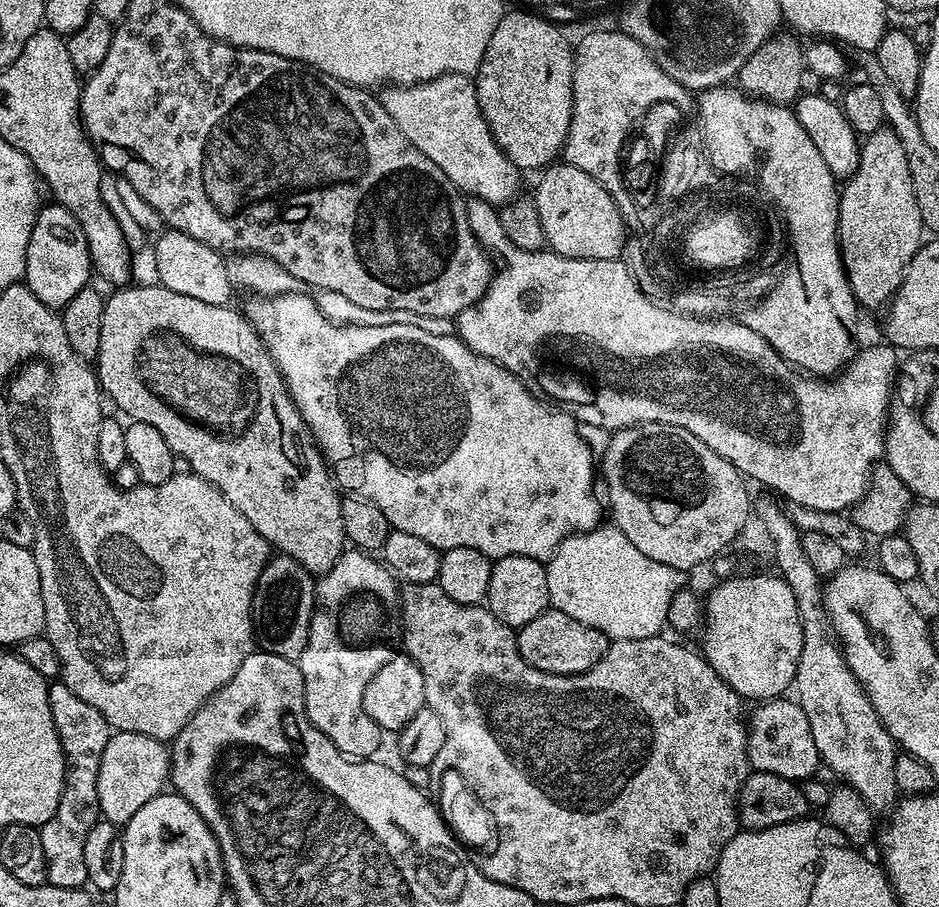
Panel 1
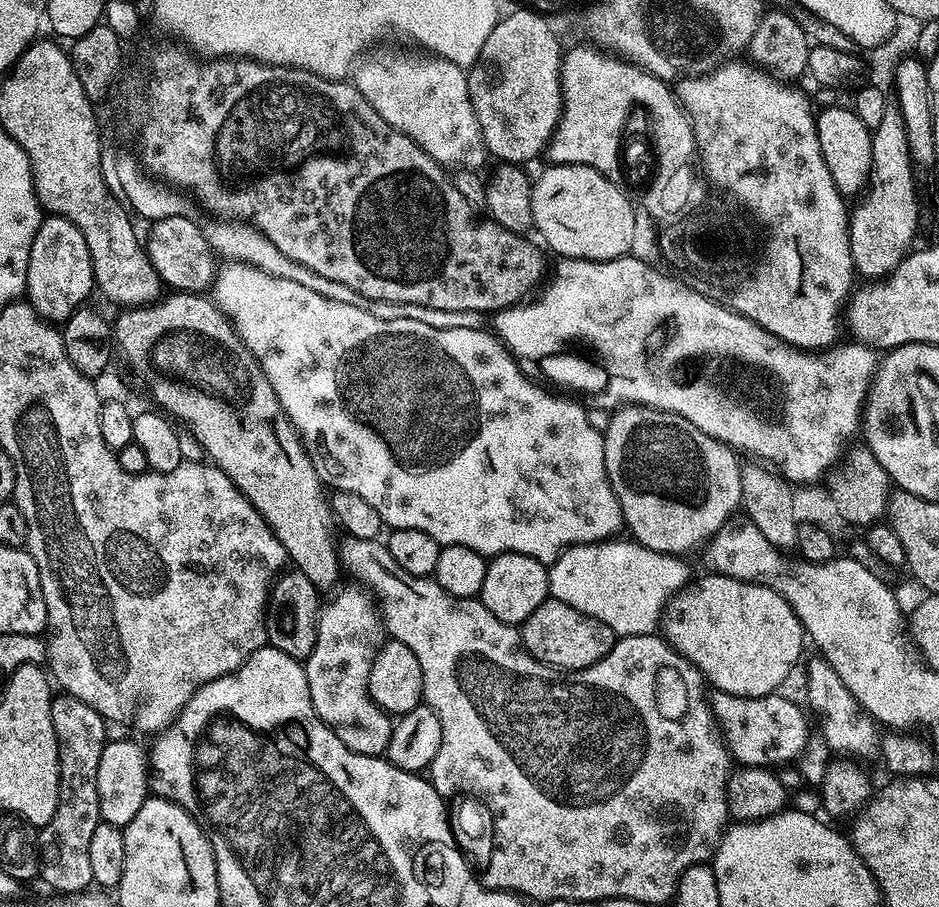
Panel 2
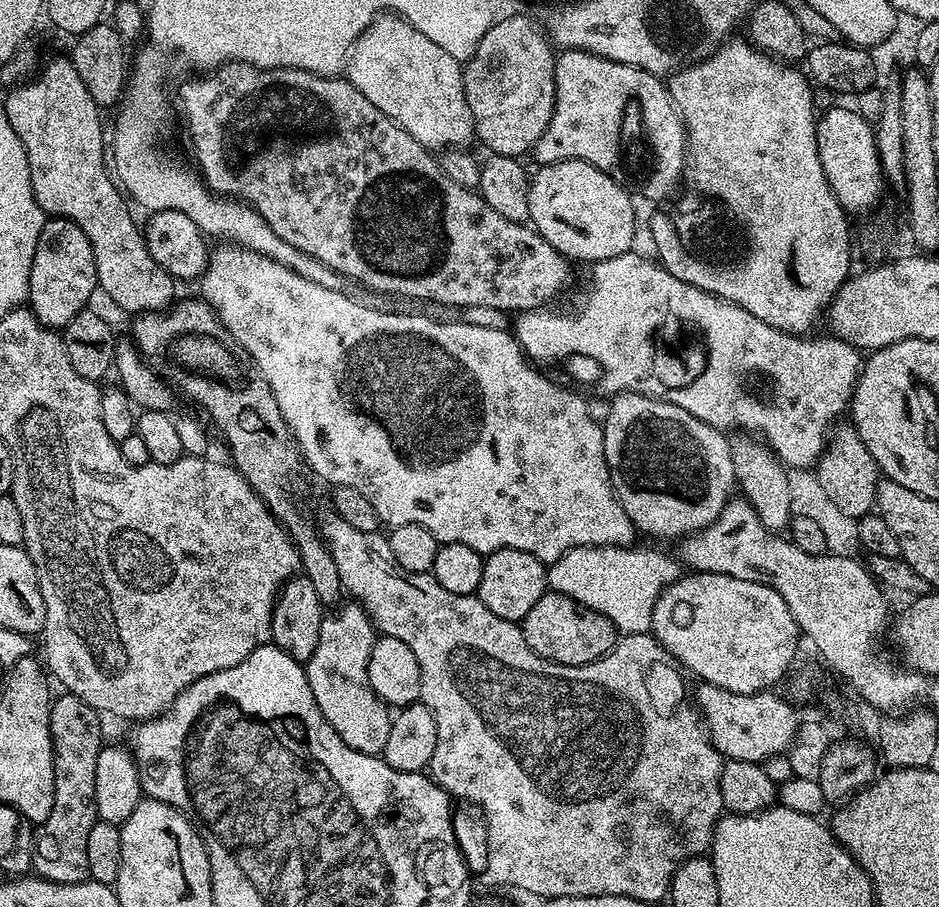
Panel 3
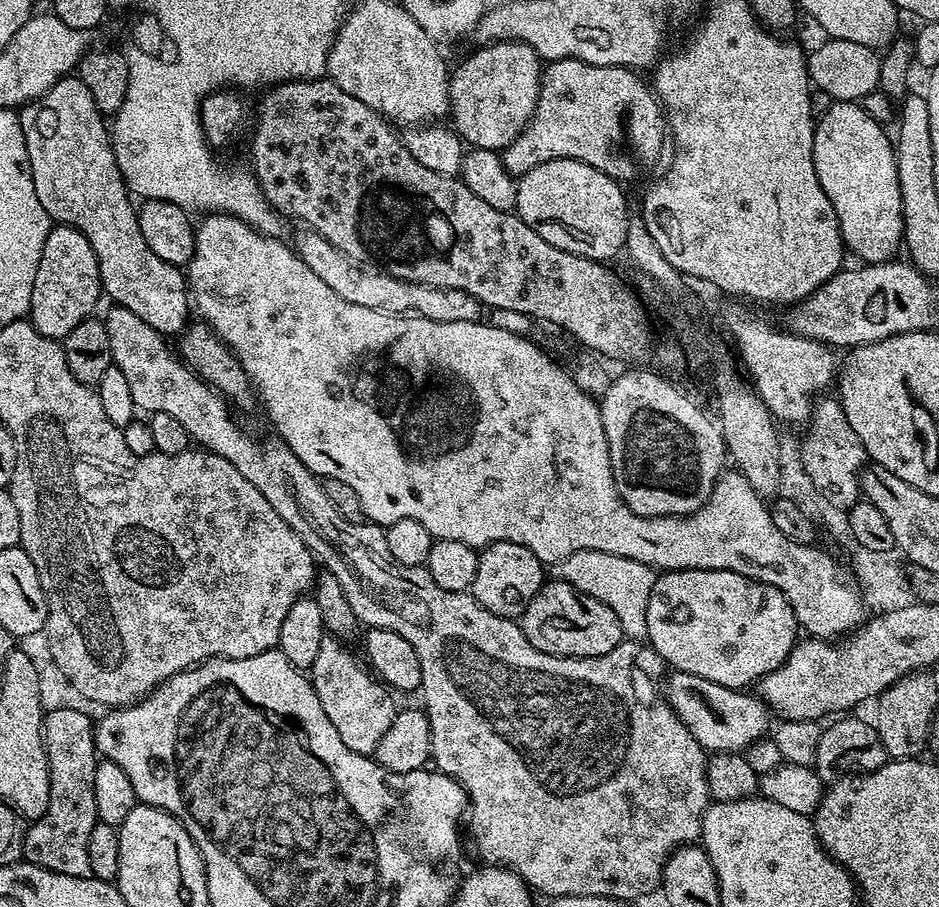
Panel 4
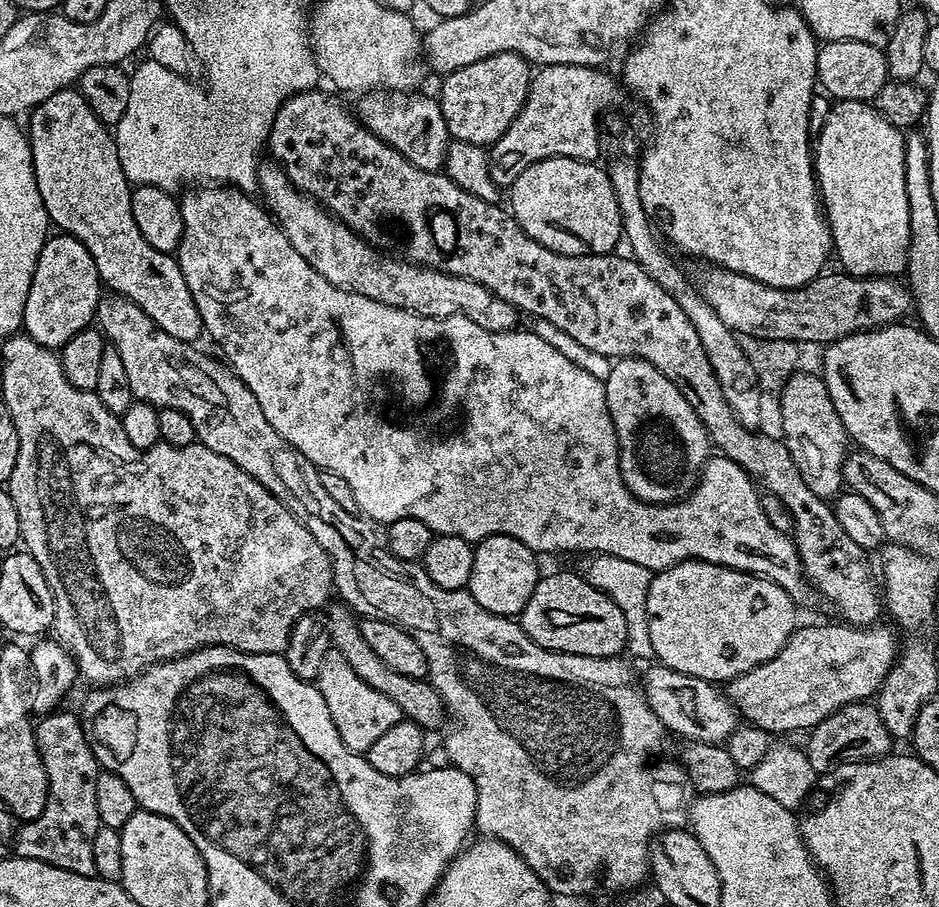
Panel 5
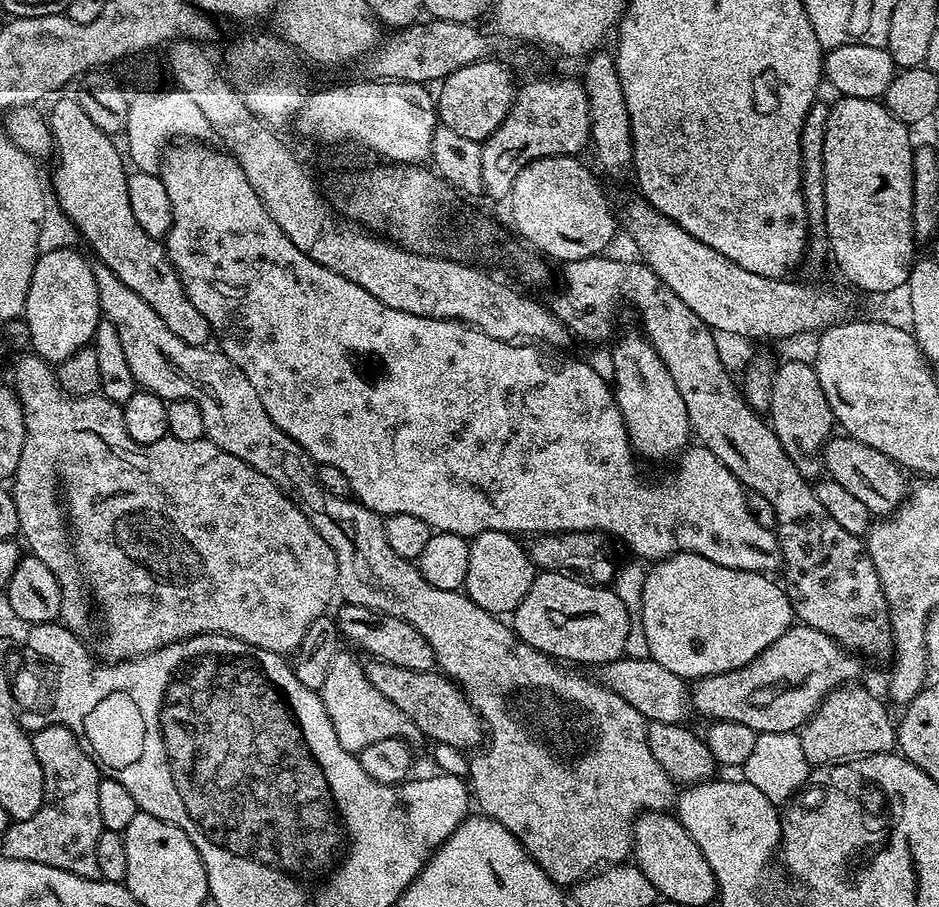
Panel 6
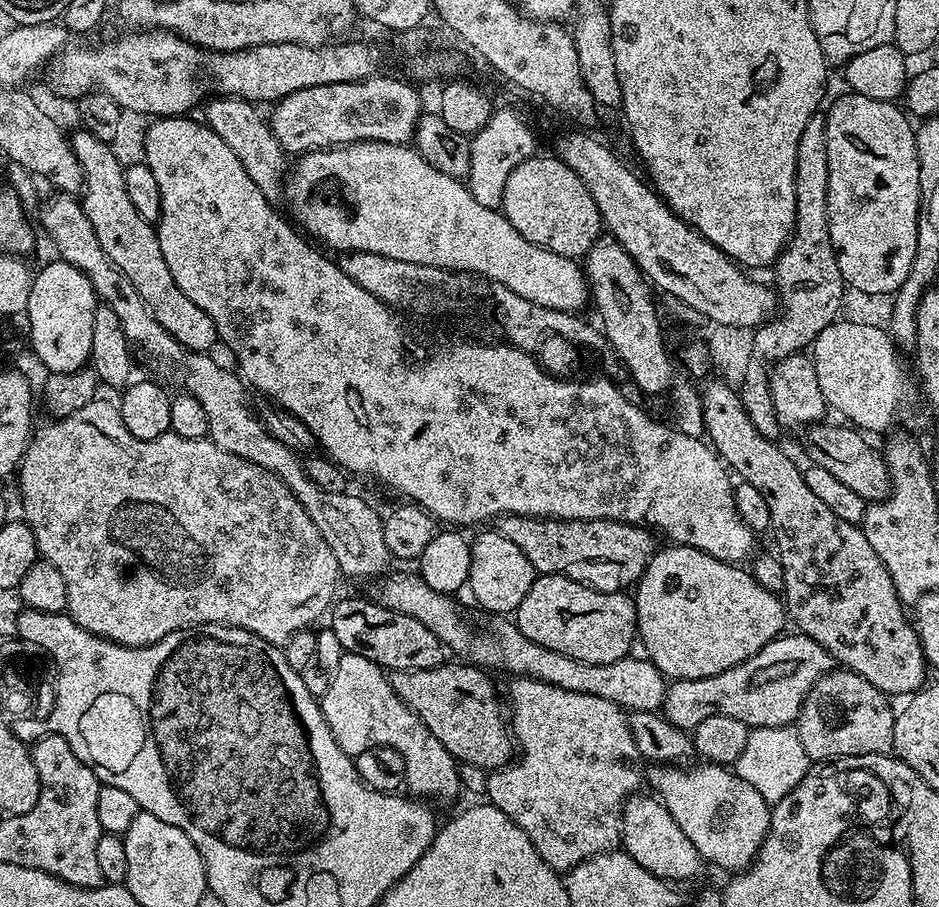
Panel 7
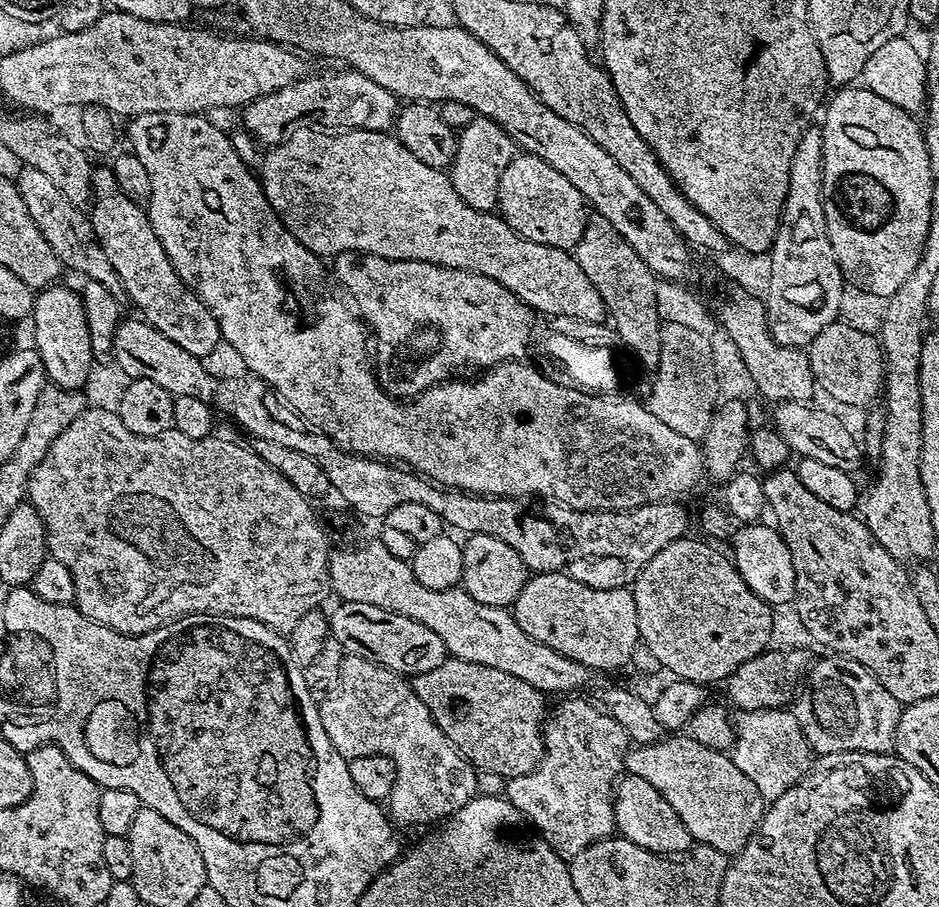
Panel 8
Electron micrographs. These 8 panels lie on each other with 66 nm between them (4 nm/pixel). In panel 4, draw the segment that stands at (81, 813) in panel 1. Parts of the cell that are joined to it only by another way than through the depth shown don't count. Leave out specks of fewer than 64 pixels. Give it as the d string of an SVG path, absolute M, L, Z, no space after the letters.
M52 708L44 713L44 749L48 755L50 802L24 834L24 860L58 874L89 878L90 857L86 846L90 830L98 823L94 806L94 770L98 763L94 720L80 708Z

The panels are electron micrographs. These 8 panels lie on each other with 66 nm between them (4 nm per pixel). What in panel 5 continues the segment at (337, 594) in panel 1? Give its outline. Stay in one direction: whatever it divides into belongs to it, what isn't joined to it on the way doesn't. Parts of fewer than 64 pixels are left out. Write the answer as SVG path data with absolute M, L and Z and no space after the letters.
M334 650L328 651L322 662L322 670L317 674L315 685L320 689L322 698L326 698L326 706L330 706L330 718L334 718L334 726L338 726L338 734L342 742L351 752L367 753L370 746L381 734L386 734L390 726L402 719L398 706L386 698L386 694L378 694L374 686L366 686L354 670L350 670L350 662L342 658Z

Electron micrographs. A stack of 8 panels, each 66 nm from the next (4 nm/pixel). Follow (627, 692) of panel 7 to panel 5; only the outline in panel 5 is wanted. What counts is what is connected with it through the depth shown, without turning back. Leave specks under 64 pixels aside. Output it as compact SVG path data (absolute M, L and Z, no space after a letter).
M655 666L642 676L642 691L650 710L658 714L665 729L676 736L685 736L685 741L697 740L703 744L724 744L728 736L738 727L735 704L720 692L711 680L694 678L678 670Z

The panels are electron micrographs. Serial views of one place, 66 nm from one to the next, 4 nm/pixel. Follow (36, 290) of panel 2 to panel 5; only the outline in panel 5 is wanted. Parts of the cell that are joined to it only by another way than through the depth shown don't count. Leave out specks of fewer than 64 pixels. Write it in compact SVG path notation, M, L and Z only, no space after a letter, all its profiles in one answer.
M67 234L49 235L48 241L42 246L42 254L38 254L38 266L34 270L34 278L30 282L30 294L26 294L26 310L24 311L23 331L34 342L53 350L64 347L74 334L93 323L96 307L102 295L100 275L94 266L94 258L78 238Z

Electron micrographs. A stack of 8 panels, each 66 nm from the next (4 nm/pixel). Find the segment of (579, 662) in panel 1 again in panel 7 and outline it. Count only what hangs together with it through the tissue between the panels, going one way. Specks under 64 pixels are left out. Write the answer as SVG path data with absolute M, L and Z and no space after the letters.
M540 574L533 580L526 598L516 607L514 623L520 633L538 646L546 646L558 654L566 654L575 660L591 664L605 664L621 660L633 651L632 640L637 639L636 605L631 595L623 596L620 592L595 592L576 580L571 580L568 574Z

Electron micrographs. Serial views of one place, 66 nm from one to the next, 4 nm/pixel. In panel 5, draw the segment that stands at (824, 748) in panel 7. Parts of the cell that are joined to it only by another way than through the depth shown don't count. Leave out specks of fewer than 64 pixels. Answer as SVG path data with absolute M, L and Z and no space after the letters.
M861 702L848 704L839 708L832 716L811 729L807 733L808 744L806 751L810 758L810 766L814 766L817 774L823 774L841 762L855 762L858 760L875 760L889 755L893 751L894 738L886 730L882 718L871 703Z

